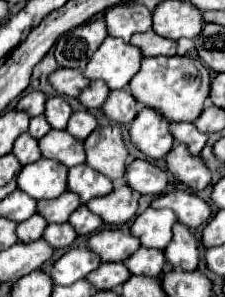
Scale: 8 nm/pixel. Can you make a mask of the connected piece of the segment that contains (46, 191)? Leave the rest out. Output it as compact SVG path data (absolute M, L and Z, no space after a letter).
M38 159L22 169L18 175L18 189L28 193L34 199L56 199L66 191L66 175L68 167L62 163L54 163L54 159Z

